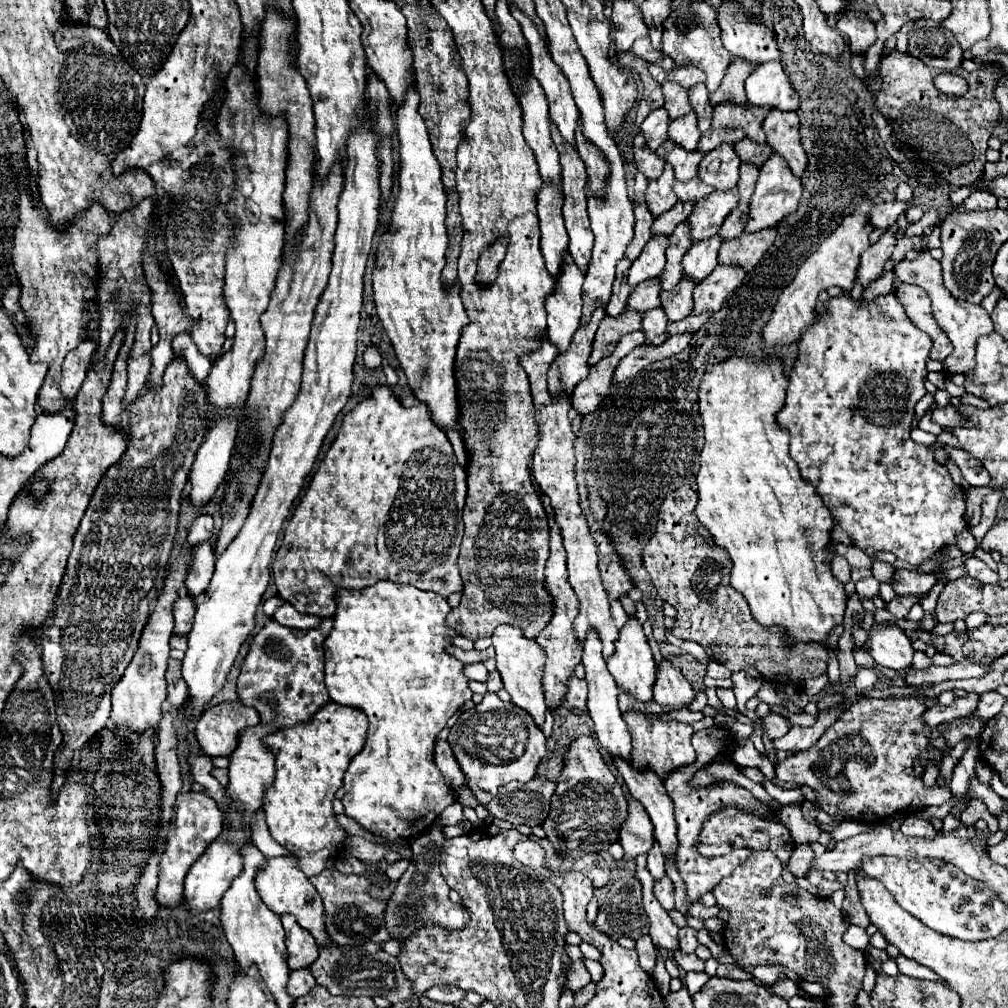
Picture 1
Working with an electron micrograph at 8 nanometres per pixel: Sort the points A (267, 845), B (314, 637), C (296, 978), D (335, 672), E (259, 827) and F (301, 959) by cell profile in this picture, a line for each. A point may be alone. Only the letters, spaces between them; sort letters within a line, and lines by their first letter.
A E
B
C
D
F

